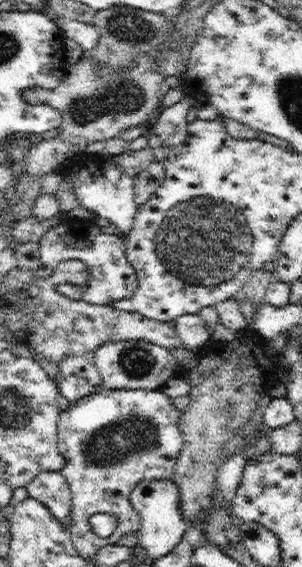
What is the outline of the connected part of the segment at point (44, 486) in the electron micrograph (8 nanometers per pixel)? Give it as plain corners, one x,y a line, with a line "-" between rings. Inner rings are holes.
42,471
27,487
28,495
44,503
64,528
71,518
71,489
61,471

